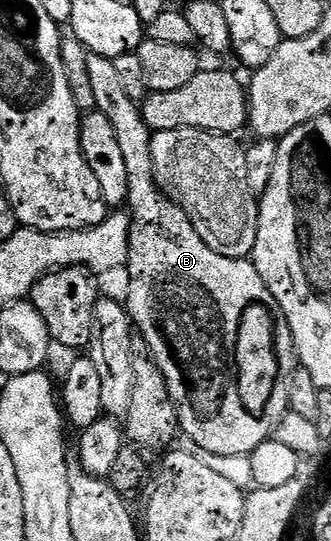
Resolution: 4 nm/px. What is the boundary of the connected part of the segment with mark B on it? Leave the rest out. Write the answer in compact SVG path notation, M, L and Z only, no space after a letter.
M89 54L86 60L86 69L90 71L90 88L94 92L96 110L104 114L106 120L110 120L110 124L114 124L114 133L118 136L118 144L122 147L122 157L126 160L126 176L128 177L128 200L126 206L130 211L130 221L128 223L128 264L126 267L126 273L128 273L126 309L131 317L132 325L138 331L139 337L140 334L144 337L145 342L148 344L148 347L146 347L147 353L158 364L158 368L162 368L162 376L166 376L166 384L170 388L170 396L174 400L176 411L180 417L180 429L183 437L186 436L185 439L188 442L198 444L198 448L206 448L206 452L214 452L214 456L242 456L243 454L251 456L259 445L275 435L276 423L286 413L286 406L283 401L282 403L274 403L275 401L273 401L271 404L268 402L253 404L250 401L250 395L241 391L239 388L239 376L241 375L240 354L237 353L238 344L235 340L239 334L238 323L244 322L245 307L254 306L257 303L273 307L275 302L272 298L272 293L266 288L262 276L258 276L258 268L252 261L248 258L218 256L218 252L214 252L214 248L210 248L210 244L206 244L206 240L202 240L202 236L198 236L190 216L186 216L184 209L178 203L172 201L171 198L166 197L164 191L160 189L154 176L154 160L152 159L153 131L148 129L137 99L126 96L126 88L122 88L122 76L118 76L118 68L115 61L106 56Z

